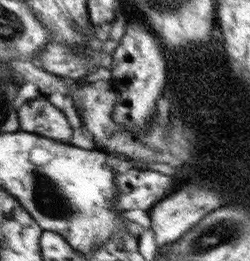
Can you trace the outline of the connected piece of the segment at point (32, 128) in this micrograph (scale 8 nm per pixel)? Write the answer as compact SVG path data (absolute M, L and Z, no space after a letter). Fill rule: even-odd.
M44 94L22 104L17 116L23 131L71 144L72 127L66 115L60 109L54 108Z

